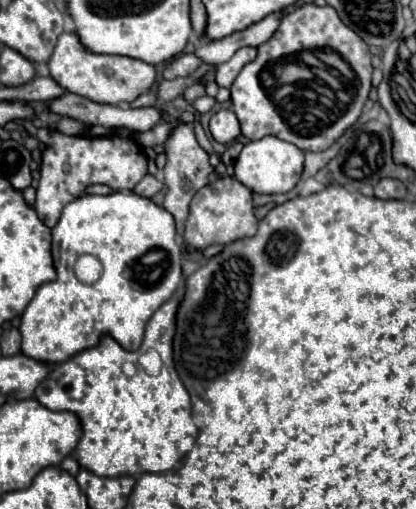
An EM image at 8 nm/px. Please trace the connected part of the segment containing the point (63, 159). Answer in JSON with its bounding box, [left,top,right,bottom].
[35,127,147,229]

